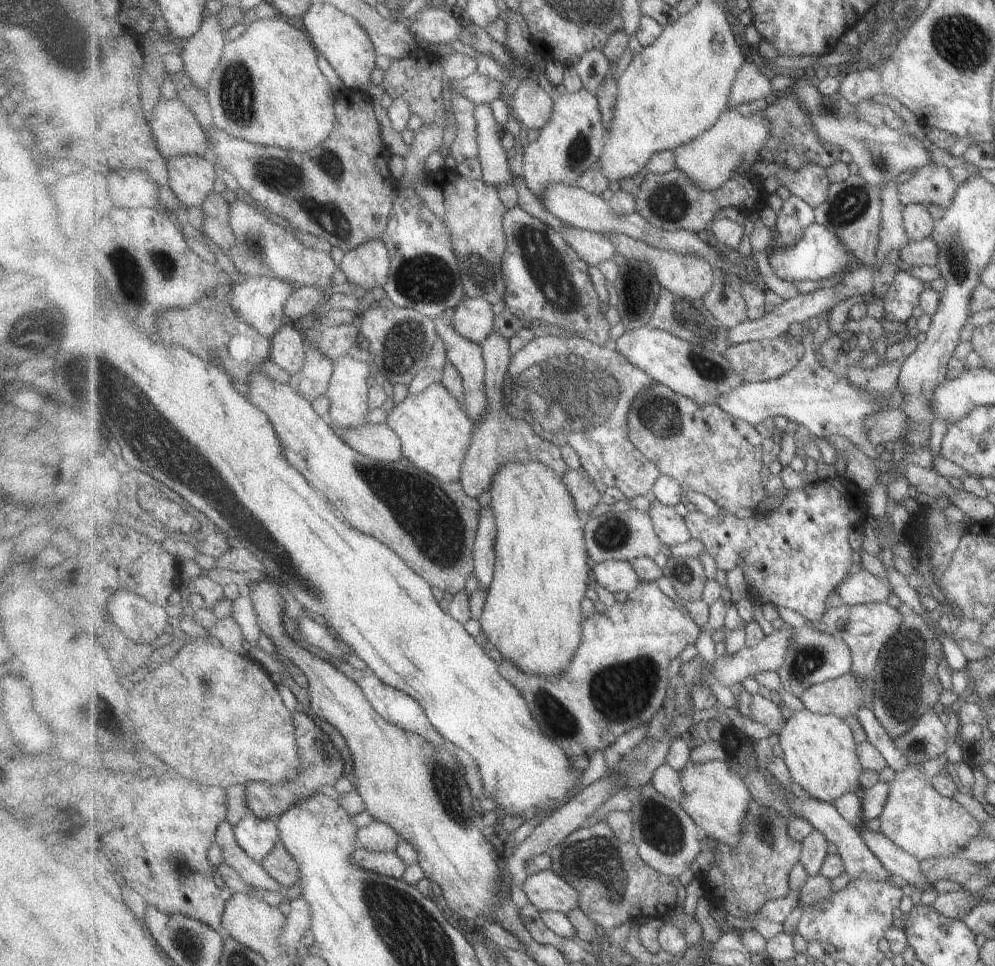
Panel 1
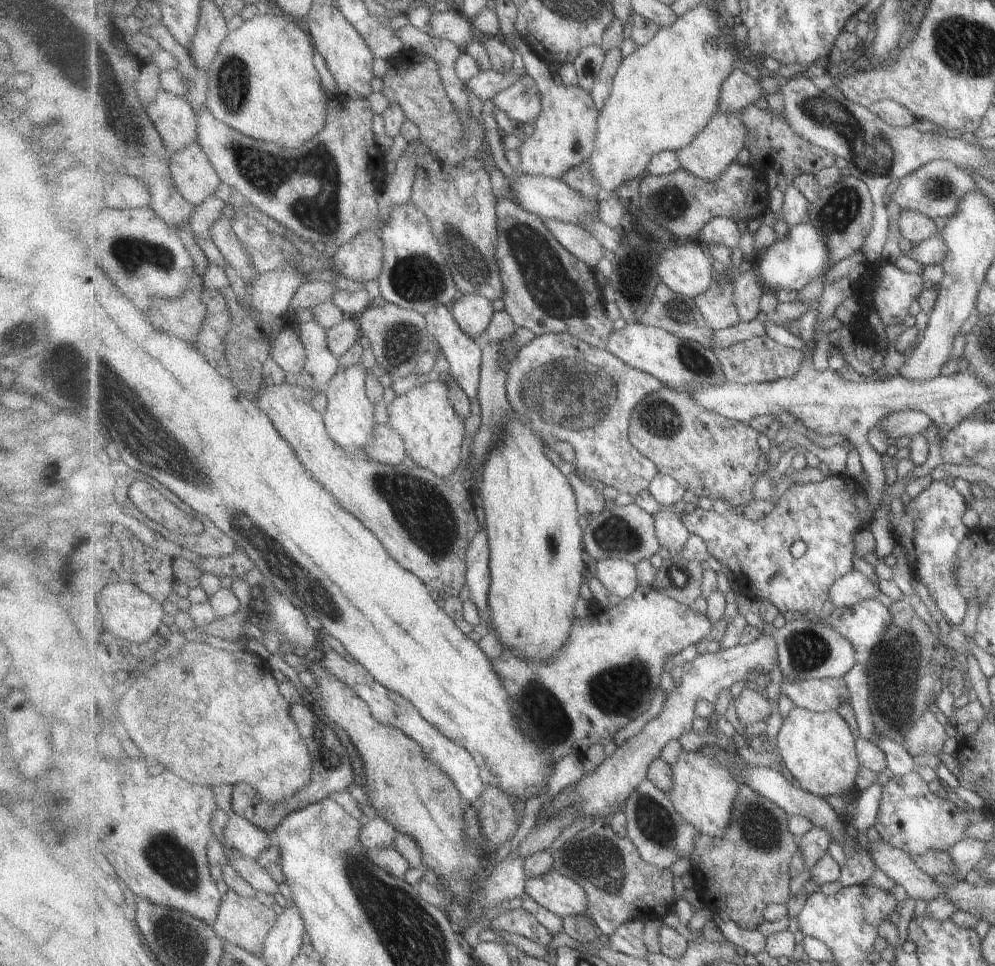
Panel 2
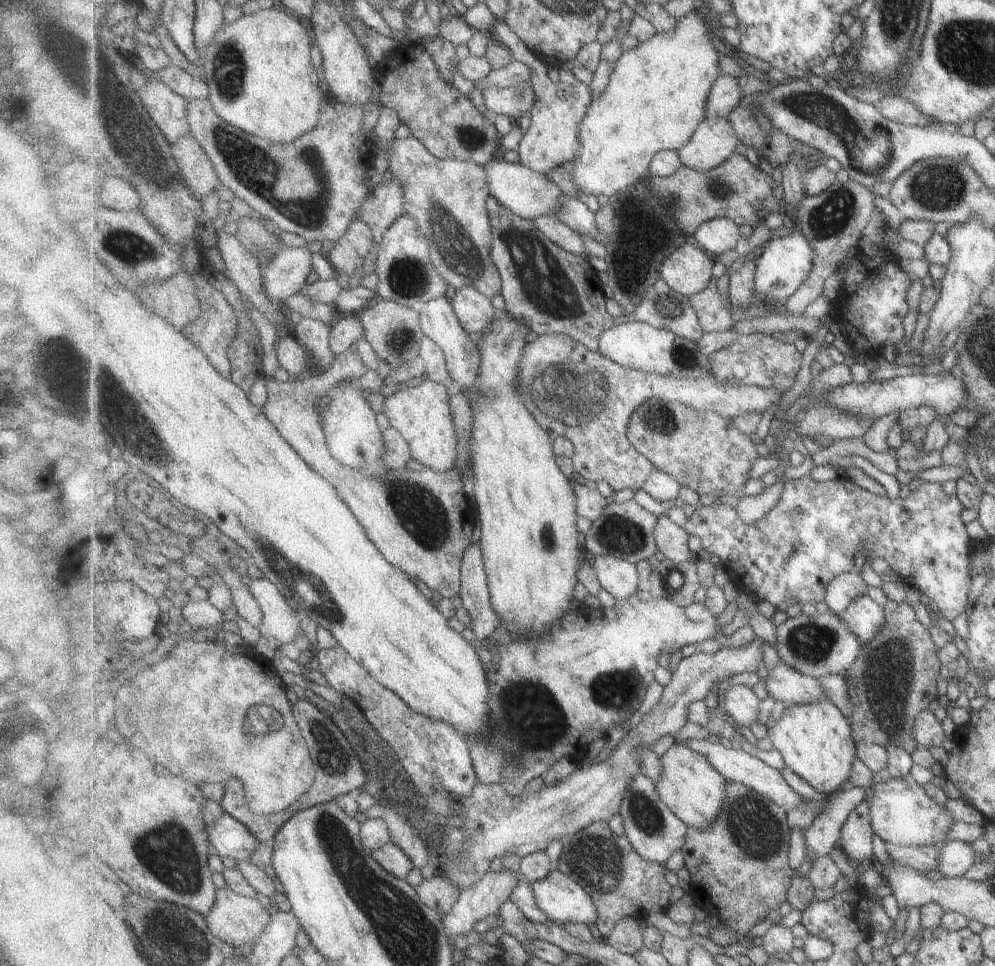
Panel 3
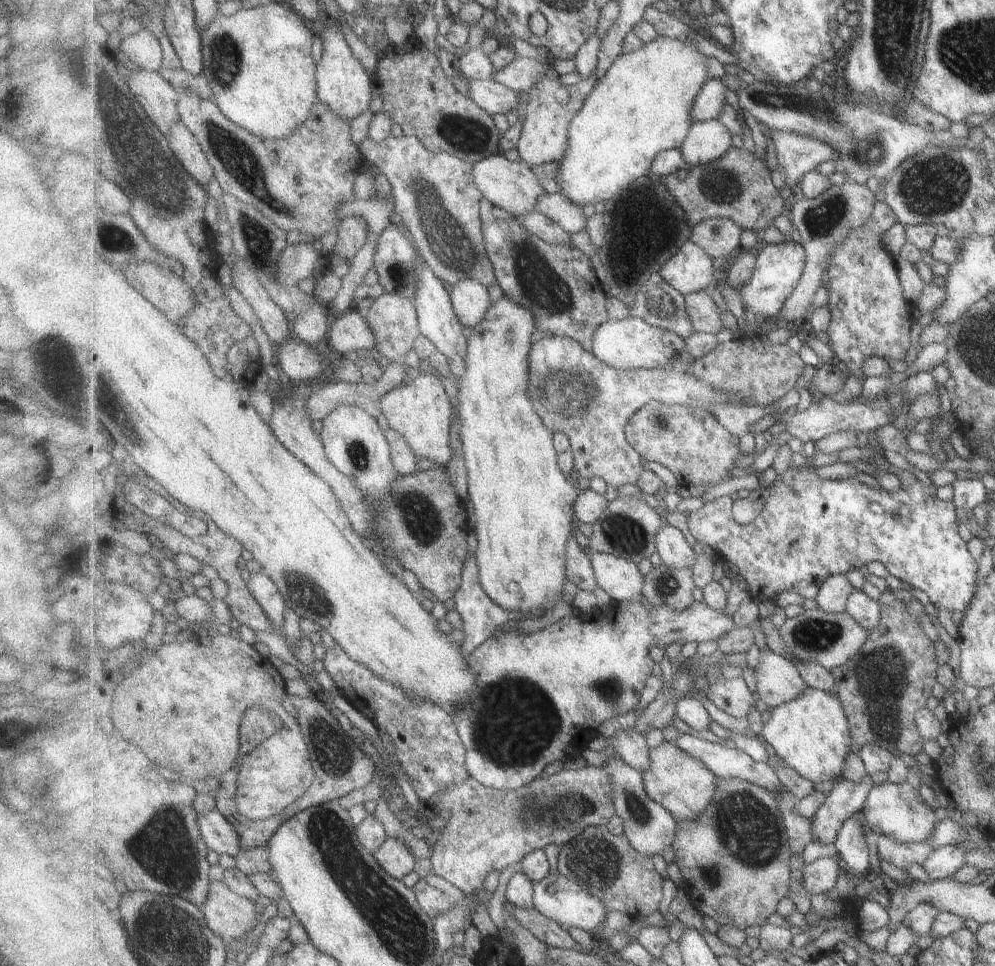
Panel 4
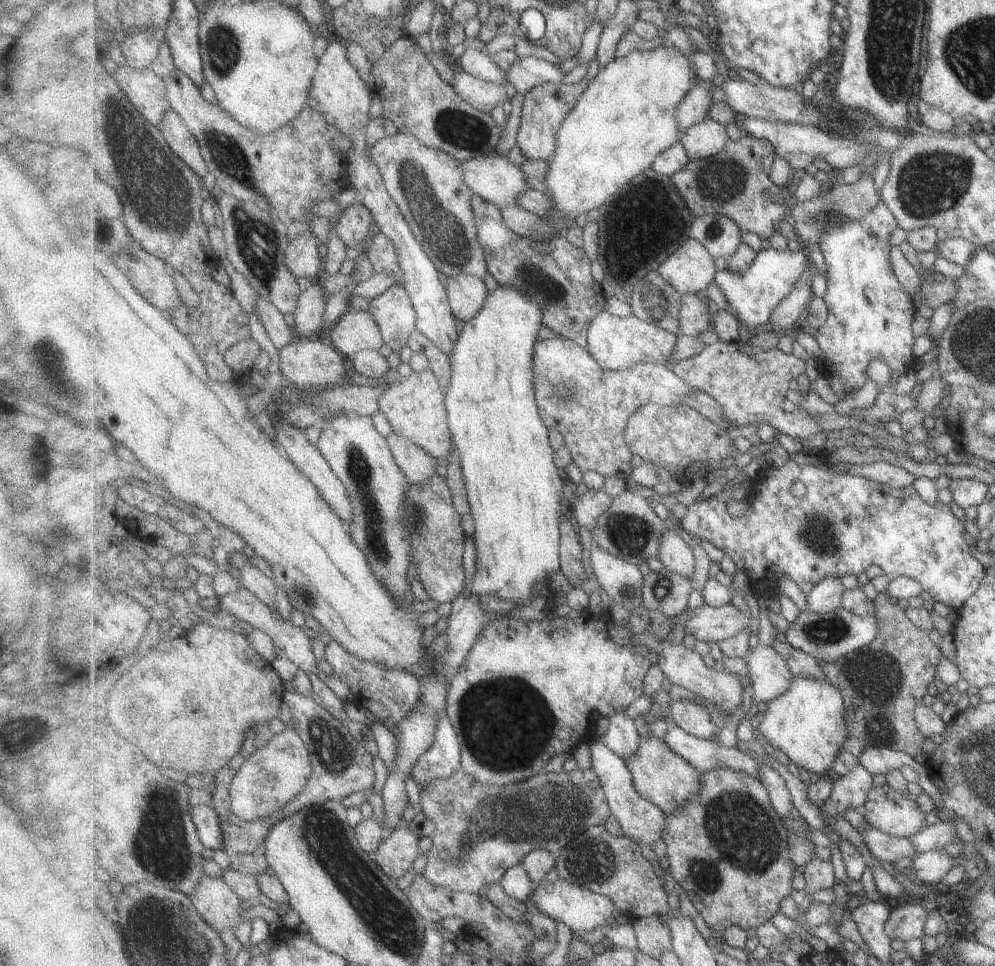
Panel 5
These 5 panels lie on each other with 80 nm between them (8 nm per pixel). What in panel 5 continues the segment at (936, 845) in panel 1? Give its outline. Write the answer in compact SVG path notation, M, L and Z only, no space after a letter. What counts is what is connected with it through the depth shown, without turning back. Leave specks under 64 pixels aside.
M888 784L873 787L860 812L869 825L894 837L909 839L927 824L926 812L911 792L891 788Z

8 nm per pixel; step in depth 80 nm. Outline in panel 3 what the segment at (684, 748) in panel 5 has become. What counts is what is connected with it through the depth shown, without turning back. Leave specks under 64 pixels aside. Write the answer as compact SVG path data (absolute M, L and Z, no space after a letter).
M688 738L683 744L695 752L703 753L703 756L706 756L709 759L709 762L712 763L718 771L721 771L721 774L724 774L725 778L729 781L746 784L749 788L759 792L759 794L773 799L773 802L782 806L786 811L796 810L797 807L800 807L806 801L801 794L797 794L797 792L787 784L787 780L781 776L779 770L768 766L763 760L759 760L759 758L753 756L750 753L750 749L739 747L737 745L733 745L730 749L719 742L708 742L707 739Z

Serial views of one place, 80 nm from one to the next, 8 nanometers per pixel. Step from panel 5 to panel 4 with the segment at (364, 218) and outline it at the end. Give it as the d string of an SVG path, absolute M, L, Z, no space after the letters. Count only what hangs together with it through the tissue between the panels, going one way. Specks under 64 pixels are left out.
M345 217L337 232L337 241L332 252L339 255L349 266L350 262L368 241L368 222L361 217Z

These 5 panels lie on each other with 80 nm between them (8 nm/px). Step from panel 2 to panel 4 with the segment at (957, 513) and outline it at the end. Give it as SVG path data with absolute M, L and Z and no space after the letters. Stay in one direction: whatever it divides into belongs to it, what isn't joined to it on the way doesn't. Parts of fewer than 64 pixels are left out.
M792 464L782 474L777 475L775 481L769 488L772 490L770 497L767 499L765 508L761 511L761 514L750 523L742 525L741 522L735 520L733 514L734 497L729 495L723 495L710 502L703 503L703 506L696 512L687 514L687 526L690 534L695 538L698 546L706 544L709 546L713 553L718 555L720 560L727 560L737 566L738 573L747 583L747 592L753 594L753 598L769 598L769 600L775 600L777 596L781 596L781 592L785 590L793 591L801 595L803 598L815 598L820 592L820 588L829 577L833 575L847 574L849 570L853 568L861 568L866 564L871 564L875 560L881 562L889 574L902 579L913 587L919 588L929 598L930 608L944 608L948 612L966 611L969 605L972 604L973 597L976 596L976 592L979 586L978 582L978 561L973 558L973 554L969 552L967 548L967 542L961 538L959 534L959 518L957 518L957 507L955 503L951 501L943 501L937 497L937 487L933 484L925 486L921 481L915 480L905 488L900 488L898 491L887 492L883 488L871 488L861 484L855 477L849 477L848 479L822 479L816 471L816 468L802 468L808 469L805 472L799 472Z

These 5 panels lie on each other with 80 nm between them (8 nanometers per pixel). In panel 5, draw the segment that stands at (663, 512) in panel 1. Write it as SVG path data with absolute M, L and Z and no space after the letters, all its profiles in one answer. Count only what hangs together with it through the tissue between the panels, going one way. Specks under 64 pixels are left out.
M669 530L662 534L657 558L671 572L689 578L696 567L696 554L690 538Z

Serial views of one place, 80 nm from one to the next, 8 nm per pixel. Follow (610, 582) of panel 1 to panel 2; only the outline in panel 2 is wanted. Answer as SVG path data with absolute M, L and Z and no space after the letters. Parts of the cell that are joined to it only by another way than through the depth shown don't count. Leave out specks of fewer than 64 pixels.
M601 559L592 563L596 577L610 594L626 599L640 587L637 567L625 559Z

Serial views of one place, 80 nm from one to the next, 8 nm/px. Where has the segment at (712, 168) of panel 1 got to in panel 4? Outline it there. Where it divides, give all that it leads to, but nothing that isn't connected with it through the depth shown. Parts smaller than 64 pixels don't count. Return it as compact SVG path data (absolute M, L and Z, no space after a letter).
M717 118L695 122L681 150L689 165L705 165L719 161L732 146L732 132Z

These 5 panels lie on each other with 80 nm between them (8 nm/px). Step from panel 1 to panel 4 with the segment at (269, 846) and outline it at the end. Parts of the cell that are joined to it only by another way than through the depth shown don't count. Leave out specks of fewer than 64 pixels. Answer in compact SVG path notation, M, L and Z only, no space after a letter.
M215 808L199 815L198 820L208 848L219 855L227 854L235 858L245 849L239 831L219 812L219 809Z

